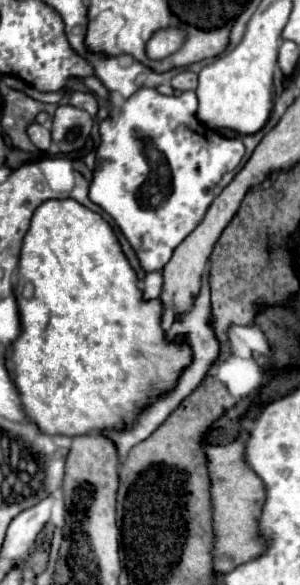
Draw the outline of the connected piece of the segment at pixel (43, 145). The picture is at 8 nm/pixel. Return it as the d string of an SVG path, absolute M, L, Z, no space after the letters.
M31 124L27 132L29 132L31 142L33 142L41 152L47 152L47 150L49 150L49 146L51 146L51 132L49 132L47 126L43 126L43 124Z

